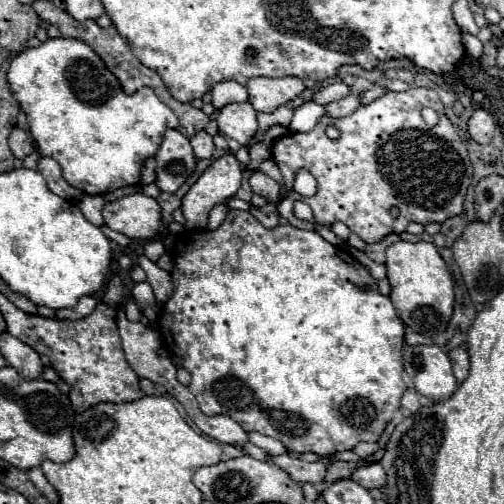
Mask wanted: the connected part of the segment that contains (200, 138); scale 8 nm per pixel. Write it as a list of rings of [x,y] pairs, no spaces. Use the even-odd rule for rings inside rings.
[[[197,132],[195,136],[191,136],[191,146],[193,146],[193,152],[197,158],[211,158],[211,154],[215,150],[213,138],[207,132]]]

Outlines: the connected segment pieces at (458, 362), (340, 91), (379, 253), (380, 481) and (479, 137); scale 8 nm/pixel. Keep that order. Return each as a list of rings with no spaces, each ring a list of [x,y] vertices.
[[[459,346],[459,348],[449,352],[449,358],[451,358],[457,382],[463,382],[467,378],[467,374],[469,374],[469,354],[467,354],[467,350]]]
[[[335,82],[335,84],[329,84],[329,86],[325,86],[325,88],[321,88],[319,92],[315,92],[315,102],[319,102],[319,104],[329,104],[329,102],[335,102],[335,100],[341,100],[343,96],[347,96],[351,90],[349,90],[349,86],[345,84],[345,82]]]
[[[389,234],[389,236],[385,236],[381,242],[367,244],[365,254],[367,254],[373,262],[383,264],[383,262],[385,262],[385,250],[387,250],[387,246],[391,246],[391,244],[393,244],[393,242],[397,242],[397,240],[399,240],[399,236],[397,236],[397,234]]]
[[[379,462],[369,464],[369,466],[359,466],[353,474],[351,480],[361,484],[363,488],[379,488],[385,484],[385,470]]]
[[[477,108],[467,122],[467,130],[475,142],[479,142],[479,144],[491,142],[493,134],[495,134],[493,132],[493,114],[489,110]]]

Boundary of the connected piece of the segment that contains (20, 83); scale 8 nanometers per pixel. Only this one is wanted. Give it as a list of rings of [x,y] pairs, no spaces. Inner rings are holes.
[[[49,38],[37,48],[23,50],[13,58],[7,80],[13,96],[27,114],[29,130],[37,142],[39,154],[53,158],[61,166],[63,178],[85,194],[107,194],[123,186],[139,184],[141,166],[157,152],[163,132],[179,126],[175,112],[165,106],[151,88],[125,94],[103,60],[85,42],[75,38]]]

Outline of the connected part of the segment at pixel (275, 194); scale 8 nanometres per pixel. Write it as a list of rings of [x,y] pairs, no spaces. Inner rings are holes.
[[[253,172],[251,178],[249,178],[249,186],[251,186],[251,190],[253,190],[255,194],[263,196],[267,202],[273,202],[273,204],[275,204],[275,202],[279,200],[279,190],[281,190],[281,186],[279,186],[273,178],[265,176],[263,172]]]

